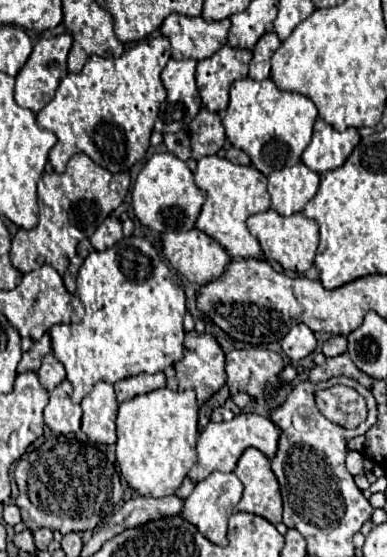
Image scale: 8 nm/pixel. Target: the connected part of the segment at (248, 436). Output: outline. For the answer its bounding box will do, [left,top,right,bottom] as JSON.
[189,413,279,481]

